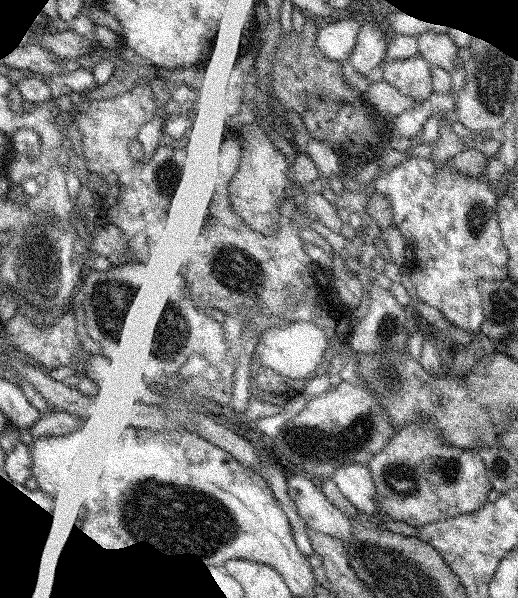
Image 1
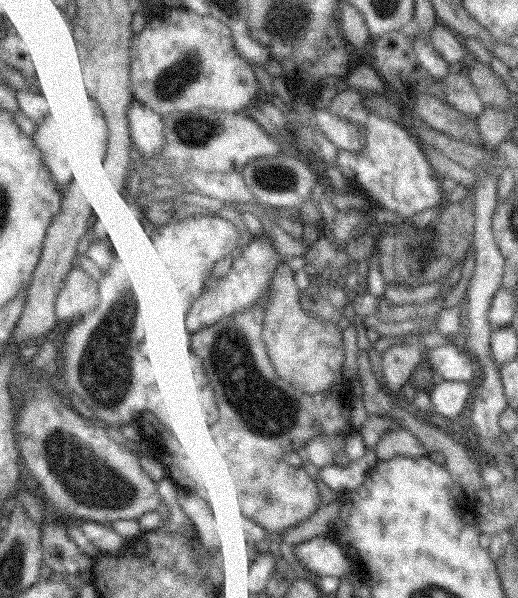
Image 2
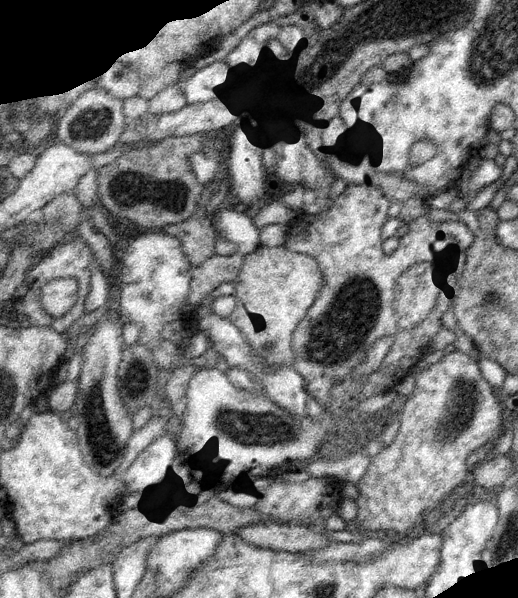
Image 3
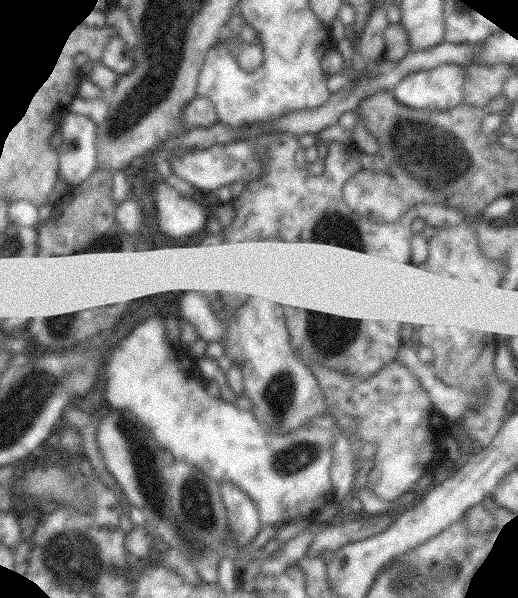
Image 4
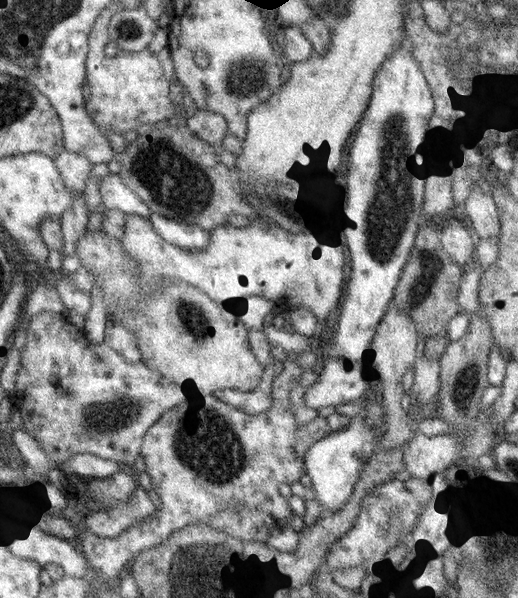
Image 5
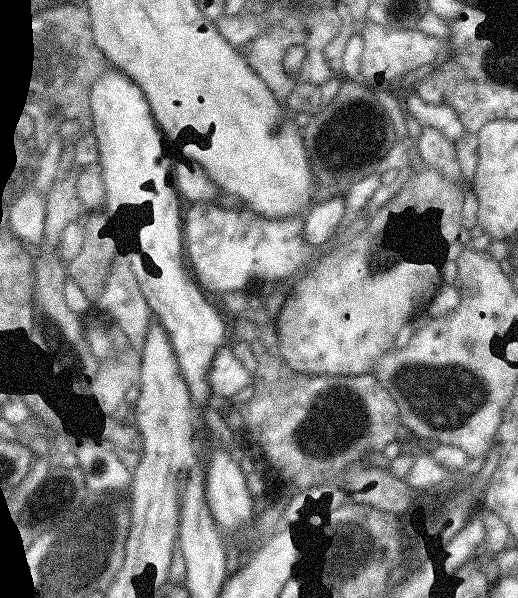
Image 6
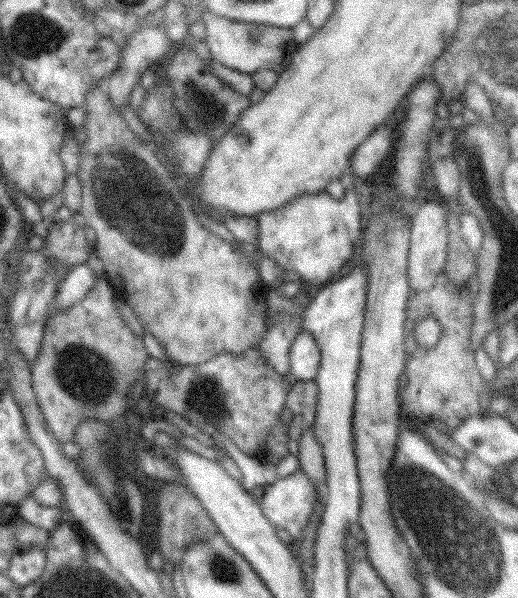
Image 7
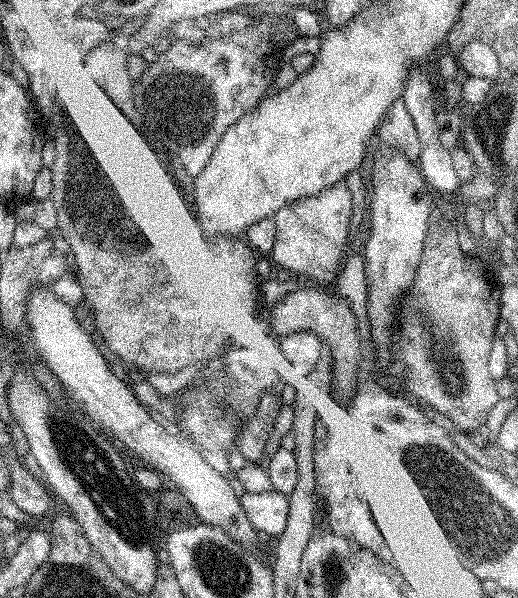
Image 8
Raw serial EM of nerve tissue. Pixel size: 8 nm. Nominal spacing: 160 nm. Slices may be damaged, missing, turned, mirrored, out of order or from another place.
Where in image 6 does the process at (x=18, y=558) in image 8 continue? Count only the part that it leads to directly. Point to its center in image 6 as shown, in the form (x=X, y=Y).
(x=505, y=595)

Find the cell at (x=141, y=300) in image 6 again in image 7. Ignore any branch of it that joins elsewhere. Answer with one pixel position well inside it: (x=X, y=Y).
(x=428, y=227)

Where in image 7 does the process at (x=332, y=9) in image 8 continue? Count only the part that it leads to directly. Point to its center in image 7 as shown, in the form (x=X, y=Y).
(x=321, y=7)

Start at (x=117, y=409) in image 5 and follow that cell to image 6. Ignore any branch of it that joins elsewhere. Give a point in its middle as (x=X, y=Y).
(x=451, y=384)

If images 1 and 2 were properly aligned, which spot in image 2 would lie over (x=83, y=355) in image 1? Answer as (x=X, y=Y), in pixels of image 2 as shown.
(x=47, y=377)

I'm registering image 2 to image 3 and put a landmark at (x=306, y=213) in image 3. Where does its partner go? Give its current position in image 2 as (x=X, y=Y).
(x=358, y=392)

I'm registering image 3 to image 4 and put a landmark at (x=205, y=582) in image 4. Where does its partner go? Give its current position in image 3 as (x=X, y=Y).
(x=88, y=475)

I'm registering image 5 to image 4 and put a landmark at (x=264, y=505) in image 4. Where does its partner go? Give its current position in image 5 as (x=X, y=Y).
(x=140, y=247)

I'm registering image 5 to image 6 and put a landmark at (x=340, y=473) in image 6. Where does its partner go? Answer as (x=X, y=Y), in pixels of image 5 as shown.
(x=203, y=497)

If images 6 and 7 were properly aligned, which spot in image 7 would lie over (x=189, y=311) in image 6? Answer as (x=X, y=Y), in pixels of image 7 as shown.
(x=355, y=296)

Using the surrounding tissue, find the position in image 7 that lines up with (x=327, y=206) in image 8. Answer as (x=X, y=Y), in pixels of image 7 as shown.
(x=322, y=210)

